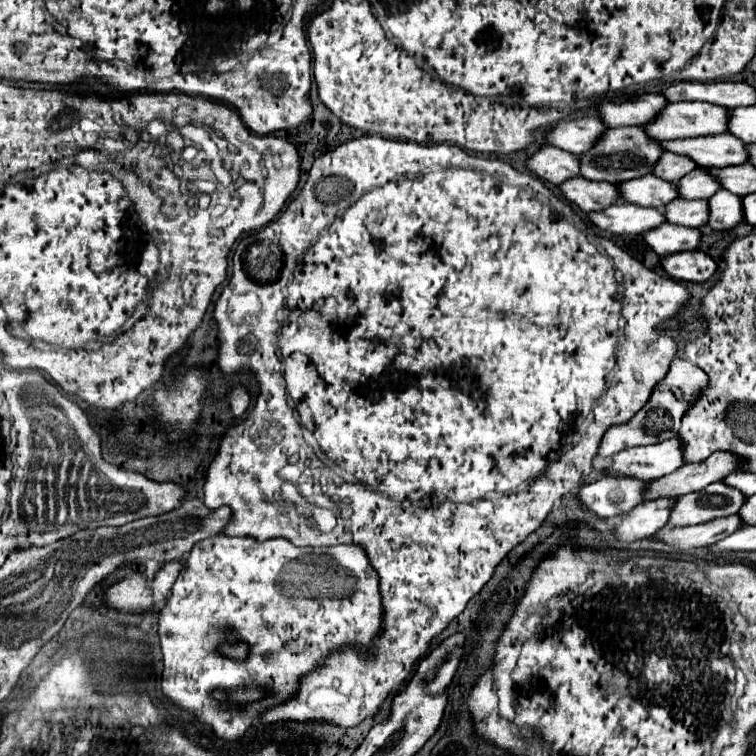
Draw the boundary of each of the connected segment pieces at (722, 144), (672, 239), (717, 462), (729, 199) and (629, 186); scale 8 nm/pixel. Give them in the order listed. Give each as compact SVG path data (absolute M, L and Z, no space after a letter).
M728 133L700 135L678 141L660 141L660 147L668 153L686 155L700 167L704 165L726 167L726 165L746 163L746 145L742 145L742 141L736 141L736 137L730 137Z
M658 225L656 229L650 229L648 233L642 235L644 243L662 255L678 253L678 251L692 251L698 249L700 243L700 231L698 229L686 229L682 225Z
M716 451L700 463L682 465L674 473L652 481L646 487L644 499L654 501L660 497L680 497L684 493L704 489L714 481L722 481L722 477L726 477L726 473L730 471L740 471L740 457L734 457L732 453Z
M718 189L708 199L708 211L708 225L712 229L732 229L742 221L742 199L734 197L734 193L726 193L726 189Z
M654 175L622 181L616 185L616 189L622 201L642 207L654 207L654 209L662 209L662 205L678 197L678 191L674 191L674 183L662 181L660 177Z

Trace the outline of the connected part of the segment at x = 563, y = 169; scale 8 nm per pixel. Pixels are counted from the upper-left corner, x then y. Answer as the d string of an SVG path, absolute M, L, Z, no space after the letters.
M554 147L538 149L526 161L526 169L552 185L560 185L562 181L566 181L574 175L580 175L578 157L574 157L572 153L566 153L562 149L554 149Z

